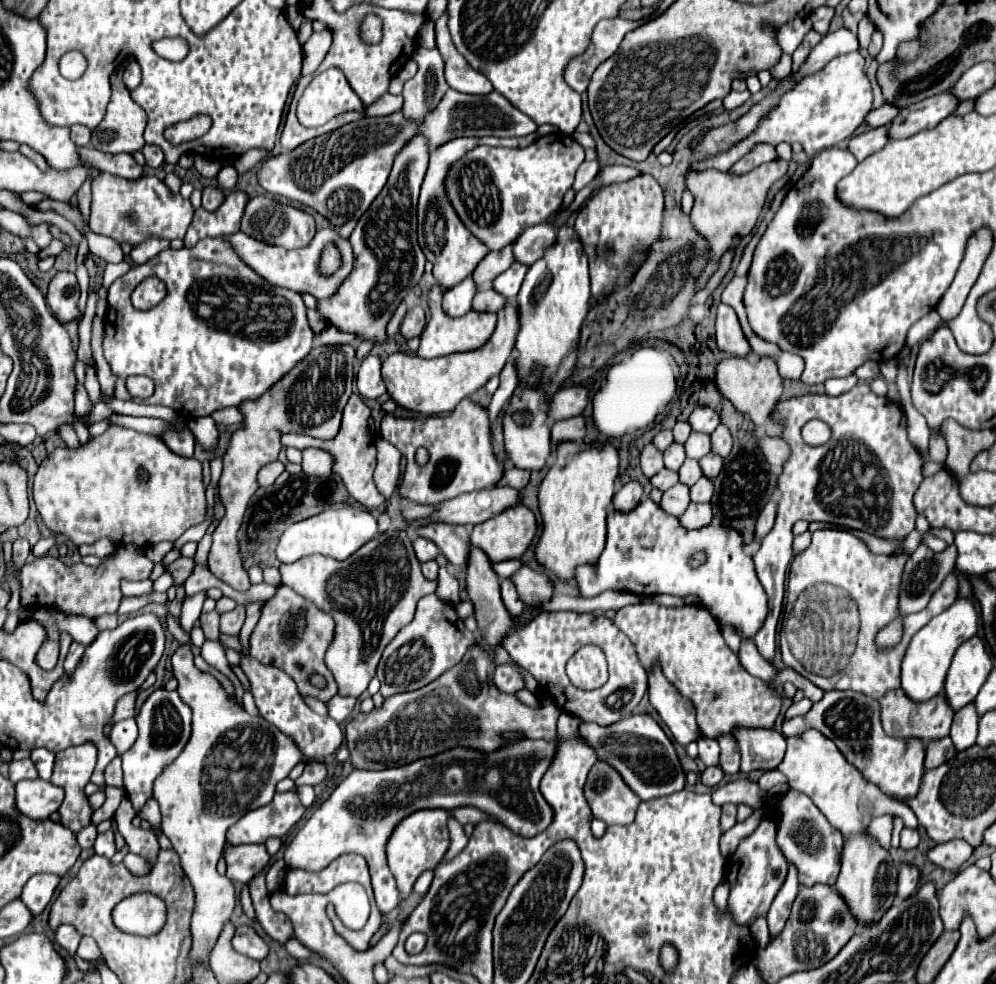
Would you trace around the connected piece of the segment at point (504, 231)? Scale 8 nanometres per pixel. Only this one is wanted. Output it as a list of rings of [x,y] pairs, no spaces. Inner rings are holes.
[[[560,131],[540,137],[524,149],[480,145],[450,167],[446,193],[468,231],[490,251],[500,251],[514,243],[526,227],[544,223],[558,213],[564,193],[572,187],[574,173],[582,161],[584,149],[574,137]],[[518,199],[524,203],[524,211],[516,209]]]

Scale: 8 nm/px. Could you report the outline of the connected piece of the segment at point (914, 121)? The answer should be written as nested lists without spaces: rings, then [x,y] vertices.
[[[950,93],[934,95],[930,99],[918,101],[898,113],[888,125],[890,139],[906,139],[918,131],[936,127],[942,119],[946,119],[958,105],[958,99]]]

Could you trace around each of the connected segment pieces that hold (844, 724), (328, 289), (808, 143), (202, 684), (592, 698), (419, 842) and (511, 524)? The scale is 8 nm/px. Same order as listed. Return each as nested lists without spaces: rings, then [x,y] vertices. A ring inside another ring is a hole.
[[[830,691],[824,693],[822,701],[804,717],[794,717],[782,723],[782,735],[798,735],[806,729],[818,729],[822,735],[830,737],[840,753],[850,765],[854,765],[862,777],[874,783],[884,795],[902,801],[902,779],[922,779],[924,775],[924,745],[918,739],[894,739],[882,731],[880,725],[880,705],[876,699],[870,699],[854,691]]]
[[[322,229],[322,231],[318,231],[314,235],[310,245],[306,245],[302,249],[292,249],[292,251],[286,251],[282,247],[274,247],[274,245],[266,245],[266,243],[262,243],[258,239],[252,239],[252,237],[244,235],[242,231],[234,233],[234,235],[228,235],[226,239],[234,245],[234,249],[242,257],[242,261],[246,265],[250,265],[254,271],[258,271],[258,275],[262,275],[266,281],[270,281],[272,285],[278,285],[278,287],[286,287],[286,289],[298,291],[298,293],[310,293],[316,299],[328,299],[330,295],[334,295],[334,291],[338,291],[340,283],[350,275],[352,263],[354,263],[352,247],[350,247],[348,239],[342,239],[336,229]],[[328,241],[338,245],[338,249],[342,253],[342,267],[340,267],[340,271],[336,275],[322,277],[318,273],[318,257],[320,257],[320,251],[322,251],[324,243],[328,243]]]
[[[854,51],[854,53],[840,55],[840,57],[832,59],[818,73],[804,77],[802,83],[798,83],[790,93],[782,95],[780,105],[774,111],[770,111],[770,115],[766,119],[760,121],[760,127],[754,131],[754,135],[750,135],[742,143],[734,145],[726,153],[720,153],[718,157],[710,157],[704,163],[698,163],[696,169],[698,171],[704,171],[704,169],[726,171],[758,143],[778,145],[782,141],[802,143],[808,161],[812,161],[818,151],[830,149],[830,147],[838,145],[840,141],[848,139],[864,123],[864,117],[872,111],[872,99],[874,99],[872,87],[864,73],[862,53]]]
[[[180,645],[180,647],[178,647],[178,651],[172,655],[172,673],[174,673],[174,677],[178,679],[178,693],[180,693],[182,701],[184,701],[184,703],[188,703],[188,705],[192,707],[192,713],[194,713],[194,715],[192,715],[192,737],[190,737],[188,745],[184,747],[182,755],[180,755],[180,757],[178,757],[178,759],[170,765],[170,767],[166,767],[166,769],[164,769],[164,773],[156,779],[156,783],[154,783],[154,799],[158,801],[160,811],[162,811],[162,831],[164,831],[164,835],[172,841],[172,849],[180,855],[180,865],[182,865],[184,873],[188,875],[188,879],[190,879],[190,883],[192,883],[194,891],[196,891],[196,909],[194,909],[194,915],[192,915],[192,937],[194,937],[194,945],[192,945],[192,953],[190,953],[190,963],[194,965],[196,961],[202,961],[202,963],[206,963],[206,961],[208,961],[210,951],[212,951],[212,947],[214,947],[214,943],[216,943],[216,939],[218,939],[218,935],[220,935],[220,931],[222,931],[224,921],[226,921],[226,919],[230,919],[230,915],[232,915],[232,909],[234,909],[234,905],[236,905],[236,891],[234,891],[234,885],[232,885],[232,881],[230,881],[230,879],[238,881],[240,885],[248,885],[248,881],[250,881],[254,875],[262,873],[262,871],[266,869],[268,861],[270,861],[270,855],[268,855],[268,851],[266,851],[266,847],[264,847],[264,845],[226,845],[226,847],[224,847],[228,827],[230,827],[230,825],[234,825],[234,823],[236,823],[242,815],[246,815],[248,811],[258,809],[258,807],[264,807],[266,803],[270,803],[270,801],[272,801],[272,797],[274,797],[274,793],[276,793],[276,783],[278,783],[280,779],[288,777],[290,769],[292,769],[292,767],[294,767],[294,765],[302,759],[302,753],[300,753],[300,749],[294,745],[294,741],[292,741],[288,735],[284,735],[282,731],[274,729],[274,725],[266,723],[264,719],[248,715],[248,713],[246,713],[246,711],[244,711],[244,709],[242,709],[236,701],[232,701],[232,699],[226,695],[224,687],[220,685],[220,681],[218,681],[214,675],[200,671],[200,669],[194,665],[194,655],[188,645]],[[240,737],[244,739],[244,741],[242,741],[242,745],[240,745],[240,747],[236,747],[236,749],[230,749],[228,745],[230,745],[234,739],[240,739]],[[222,847],[224,847],[224,859],[226,859],[226,877],[224,877],[224,875],[218,875],[218,871],[216,871],[216,863],[218,863],[218,859],[220,859],[220,855],[222,855]]]
[[[560,611],[560,613],[538,613],[526,627],[512,631],[502,647],[510,653],[510,657],[522,665],[528,673],[532,673],[542,691],[552,695],[556,705],[572,715],[578,715],[584,721],[592,721],[598,725],[612,725],[630,715],[630,711],[640,703],[648,689],[646,669],[642,667],[634,645],[630,639],[614,625],[610,617],[604,613],[576,613],[576,611]],[[586,643],[598,645],[608,657],[610,679],[604,687],[594,691],[578,689],[570,683],[566,675],[568,659]]]
[[[430,809],[430,811],[416,811],[414,815],[406,817],[392,833],[388,845],[386,845],[386,853],[388,853],[388,865],[390,871],[394,873],[398,891],[400,891],[400,903],[412,893],[412,887],[416,883],[416,879],[428,871],[434,869],[442,857],[446,855],[448,847],[450,847],[450,833],[448,833],[448,825],[446,825],[448,813],[444,809]]]
[[[512,505],[496,517],[472,525],[470,543],[482,549],[492,563],[520,559],[536,535],[536,517],[524,505]]]

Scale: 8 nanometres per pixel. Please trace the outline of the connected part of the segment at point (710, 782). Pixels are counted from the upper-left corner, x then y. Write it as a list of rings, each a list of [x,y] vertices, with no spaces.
[[[706,767],[702,773],[700,773],[700,783],[706,785],[706,787],[714,787],[722,781],[724,773],[720,767]]]

